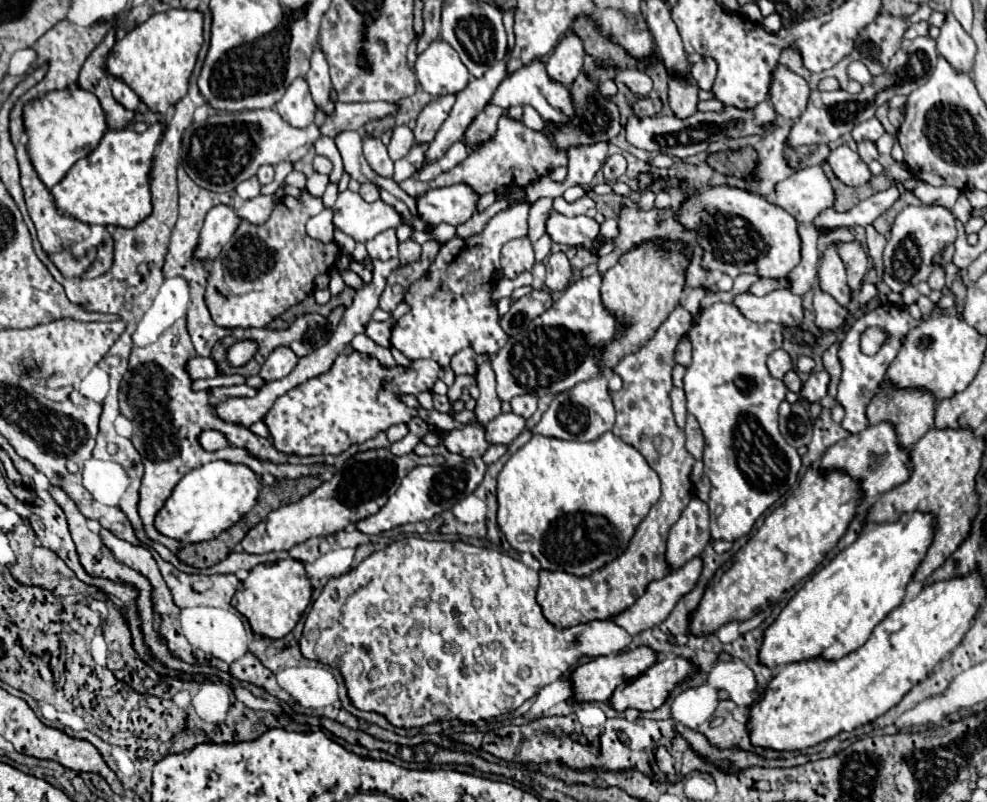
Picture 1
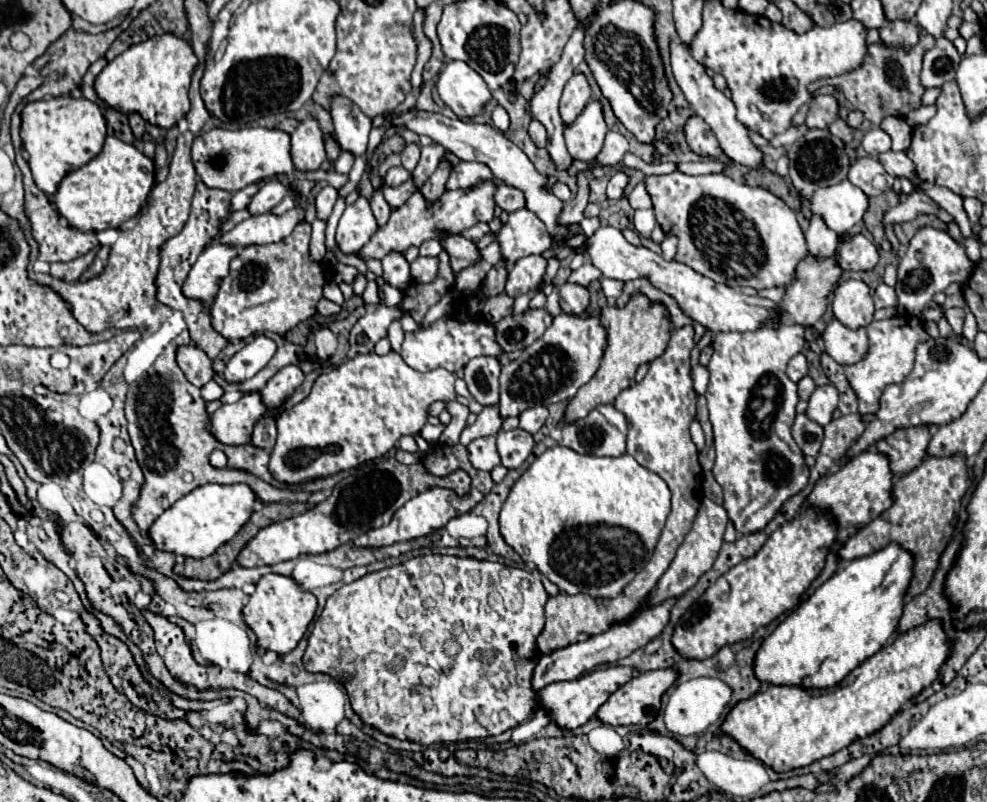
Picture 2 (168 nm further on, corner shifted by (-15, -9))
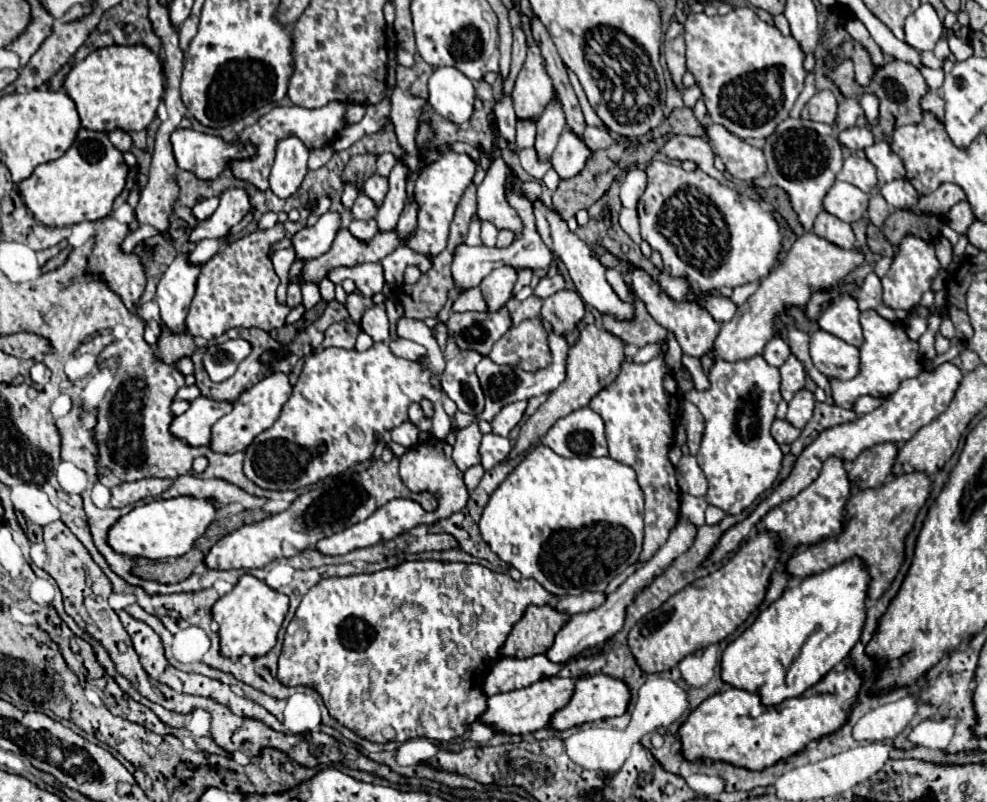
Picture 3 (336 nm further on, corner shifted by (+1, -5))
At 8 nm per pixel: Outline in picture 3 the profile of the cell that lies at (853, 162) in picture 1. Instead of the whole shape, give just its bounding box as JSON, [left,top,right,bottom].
[838,154,878,194]

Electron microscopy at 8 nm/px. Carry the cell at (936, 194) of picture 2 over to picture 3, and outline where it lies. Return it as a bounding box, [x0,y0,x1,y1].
[866,142,906,184]

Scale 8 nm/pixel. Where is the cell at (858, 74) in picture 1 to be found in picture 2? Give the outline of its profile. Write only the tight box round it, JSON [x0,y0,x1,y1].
[904,104,937,126]

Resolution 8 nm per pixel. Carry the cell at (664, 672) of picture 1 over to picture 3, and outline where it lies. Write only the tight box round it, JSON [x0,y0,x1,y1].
[548,674,630,732]

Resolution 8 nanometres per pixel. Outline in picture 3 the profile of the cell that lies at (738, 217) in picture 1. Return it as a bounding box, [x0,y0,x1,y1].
[638,160,782,292]

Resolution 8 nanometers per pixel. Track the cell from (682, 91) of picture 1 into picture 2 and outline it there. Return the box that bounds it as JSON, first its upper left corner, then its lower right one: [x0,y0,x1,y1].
[684,114,722,156]

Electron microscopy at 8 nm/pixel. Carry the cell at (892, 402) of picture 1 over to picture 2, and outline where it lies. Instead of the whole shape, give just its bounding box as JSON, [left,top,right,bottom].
[876,426,932,476]

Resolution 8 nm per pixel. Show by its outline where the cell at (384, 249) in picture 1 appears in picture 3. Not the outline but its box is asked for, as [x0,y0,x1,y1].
[328,264,384,298]

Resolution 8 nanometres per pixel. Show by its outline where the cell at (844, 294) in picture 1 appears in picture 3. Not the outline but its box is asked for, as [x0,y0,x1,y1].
[818,298,864,348]

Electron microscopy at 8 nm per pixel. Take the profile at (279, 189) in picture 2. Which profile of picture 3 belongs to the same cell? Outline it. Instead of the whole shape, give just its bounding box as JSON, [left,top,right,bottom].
[190,188,250,242]

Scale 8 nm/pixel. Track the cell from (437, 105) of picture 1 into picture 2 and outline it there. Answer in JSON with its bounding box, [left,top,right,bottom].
[412,144,446,186]

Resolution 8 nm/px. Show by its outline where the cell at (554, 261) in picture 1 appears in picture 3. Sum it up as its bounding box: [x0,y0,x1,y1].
[542,290,584,336]

